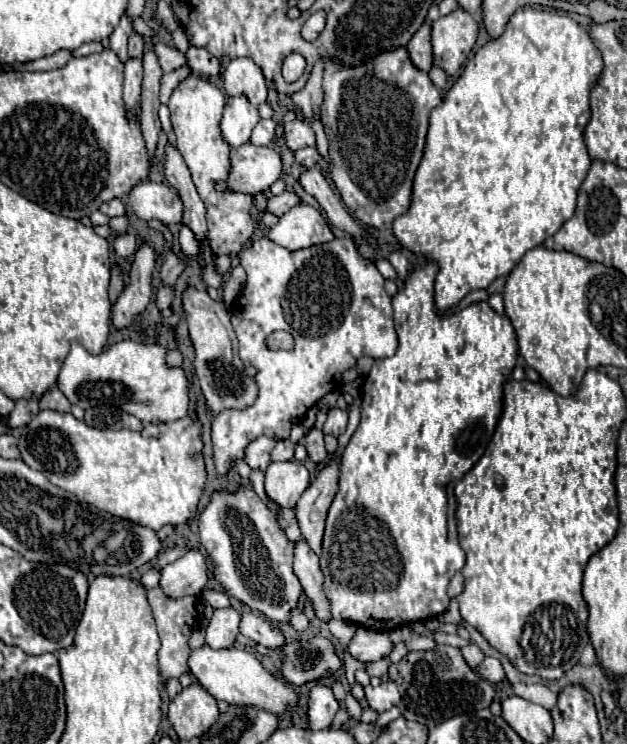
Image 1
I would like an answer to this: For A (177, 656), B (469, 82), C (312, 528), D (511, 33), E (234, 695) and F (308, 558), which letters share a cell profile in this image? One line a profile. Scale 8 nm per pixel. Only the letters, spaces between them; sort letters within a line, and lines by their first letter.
A
B D
C
E
F

